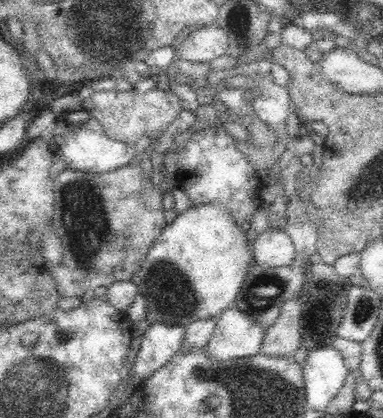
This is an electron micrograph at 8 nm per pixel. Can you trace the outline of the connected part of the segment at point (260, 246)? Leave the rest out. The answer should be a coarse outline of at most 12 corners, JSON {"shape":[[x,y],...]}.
{"shape":[[268,229],[250,245],[254,265],[286,267],[296,247],[286,231]]}

